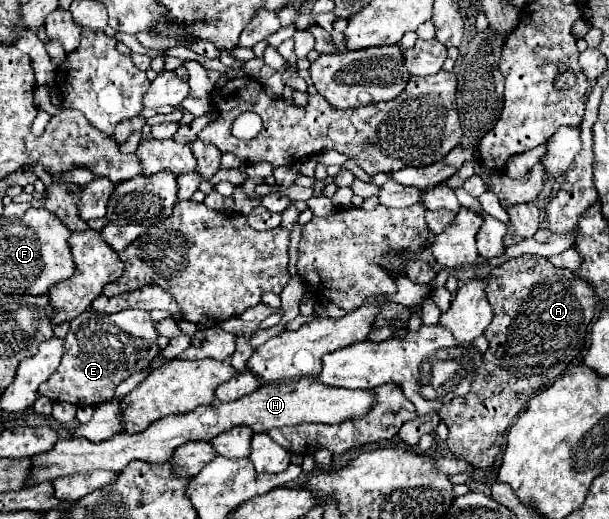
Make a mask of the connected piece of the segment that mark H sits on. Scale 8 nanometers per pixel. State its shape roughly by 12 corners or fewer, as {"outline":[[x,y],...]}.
{"outline":[[316,378],[166,416],[94,444],[64,438],[30,458],[24,486],[168,462],[184,442],[362,416],[370,390]]}

